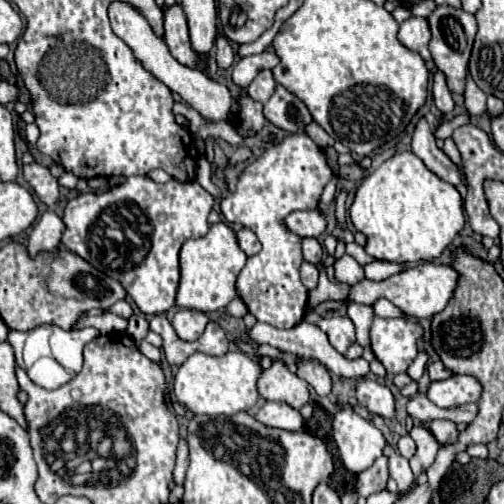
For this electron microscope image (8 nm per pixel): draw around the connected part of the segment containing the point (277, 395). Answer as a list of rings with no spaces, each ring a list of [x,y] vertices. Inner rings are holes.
[[[274,362],[262,372],[258,380],[258,392],[264,400],[284,402],[296,410],[300,410],[310,400],[308,382],[302,382],[302,378],[292,374],[282,362]]]

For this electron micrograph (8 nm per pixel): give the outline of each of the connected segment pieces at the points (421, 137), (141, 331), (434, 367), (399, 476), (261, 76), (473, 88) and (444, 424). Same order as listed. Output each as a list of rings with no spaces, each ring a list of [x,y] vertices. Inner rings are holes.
[[[420,118],[416,128],[414,128],[414,136],[412,136],[412,152],[442,180],[460,186],[460,172],[456,168],[456,164],[452,164],[452,160],[436,146],[436,138],[426,122],[426,118]]]
[[[136,312],[134,316],[130,316],[130,320],[128,320],[128,330],[126,330],[126,332],[134,338],[134,342],[144,340],[144,336],[148,334],[148,320],[144,318],[144,314]]]
[[[430,362],[428,374],[430,374],[430,380],[446,380],[452,376],[452,372],[442,362]]]
[[[386,442],[386,446],[384,446],[384,456],[388,458],[388,470],[390,470],[390,476],[396,480],[400,494],[408,492],[410,486],[414,484],[414,474],[412,474],[410,466],[408,466],[408,460],[402,458],[402,456],[392,448],[392,444],[388,444],[388,442]]]
[[[262,70],[262,72],[258,72],[258,76],[248,86],[248,96],[264,104],[272,96],[274,88],[276,88],[276,80],[272,76],[272,70]]]
[[[466,76],[466,86],[462,92],[464,98],[464,106],[472,116],[482,116],[486,114],[486,94],[482,94],[482,90],[476,86],[476,82],[472,78]]]
[[[434,420],[428,424],[428,430],[440,444],[450,442],[450,438],[458,438],[458,428],[450,420]]]

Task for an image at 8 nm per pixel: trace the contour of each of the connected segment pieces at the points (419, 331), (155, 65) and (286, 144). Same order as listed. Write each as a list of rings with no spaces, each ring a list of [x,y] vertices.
[[[374,318],[370,328],[372,352],[390,374],[408,370],[422,336],[424,328],[412,318]]]
[[[114,2],[114,6],[110,6],[110,22],[112,22],[112,30],[118,38],[122,38],[130,50],[134,52],[134,56],[138,58],[138,62],[154,76],[158,78],[162,84],[166,84],[172,92],[180,94],[188,106],[196,108],[204,118],[218,122],[218,120],[228,120],[230,108],[234,104],[230,90],[214,80],[210,80],[206,74],[198,72],[198,70],[190,70],[188,66],[182,66],[178,62],[174,62],[170,50],[166,50],[166,42],[162,38],[158,38],[152,30],[150,24],[146,22],[146,18],[142,18],[142,14],[138,14],[138,10],[134,10],[132,6],[126,6],[122,2]]]
[[[288,134],[282,142],[272,142],[260,158],[246,166],[238,178],[236,190],[230,198],[220,202],[226,222],[238,222],[250,228],[262,242],[262,250],[248,258],[236,280],[238,296],[258,322],[266,322],[274,328],[292,328],[304,320],[308,304],[308,290],[300,282],[300,262],[304,258],[284,258],[288,256],[284,254],[284,238],[298,236],[282,226],[282,218],[294,210],[318,208],[320,194],[332,178],[334,174],[326,154],[306,134]]]

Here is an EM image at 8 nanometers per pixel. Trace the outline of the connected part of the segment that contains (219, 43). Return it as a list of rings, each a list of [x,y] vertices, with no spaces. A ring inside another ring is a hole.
[[[224,36],[216,40],[216,62],[218,62],[218,68],[230,68],[234,62],[234,52]]]

